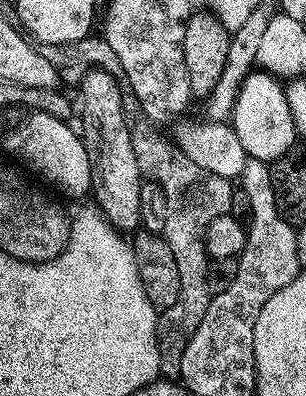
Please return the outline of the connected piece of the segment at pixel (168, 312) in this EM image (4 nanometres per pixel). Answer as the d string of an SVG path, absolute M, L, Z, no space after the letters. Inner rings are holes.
M123 82L119 84L119 89L123 117L131 135L133 154L137 158L139 171L142 173L146 169L154 169L159 176L157 184L164 197L162 216L165 219L161 235L169 250L173 250L173 258L177 262L177 274L181 278L181 294L177 294L177 302L158 313L154 327L160 373L164 377L175 378L179 374L181 354L185 354L185 346L189 346L189 338L197 334L195 324L201 326L201 318L205 318L203 308L209 310L212 297L209 290L209 266L212 259L207 251L205 237L213 221L232 211L233 184L232 181L221 178L221 174L209 174L209 170L201 170L197 162L187 157L186 151L179 149L178 152L159 133L162 131L143 115L130 86Z

